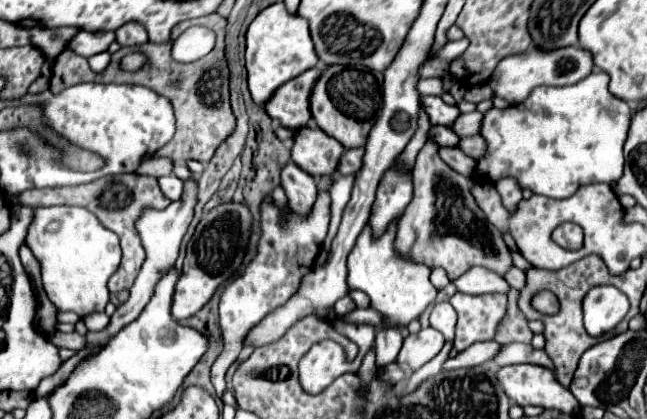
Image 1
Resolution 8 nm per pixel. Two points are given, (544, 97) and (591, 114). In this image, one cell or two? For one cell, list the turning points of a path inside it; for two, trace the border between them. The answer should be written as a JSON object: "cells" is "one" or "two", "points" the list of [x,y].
{"cells":"one","points":[[567,108]]}

